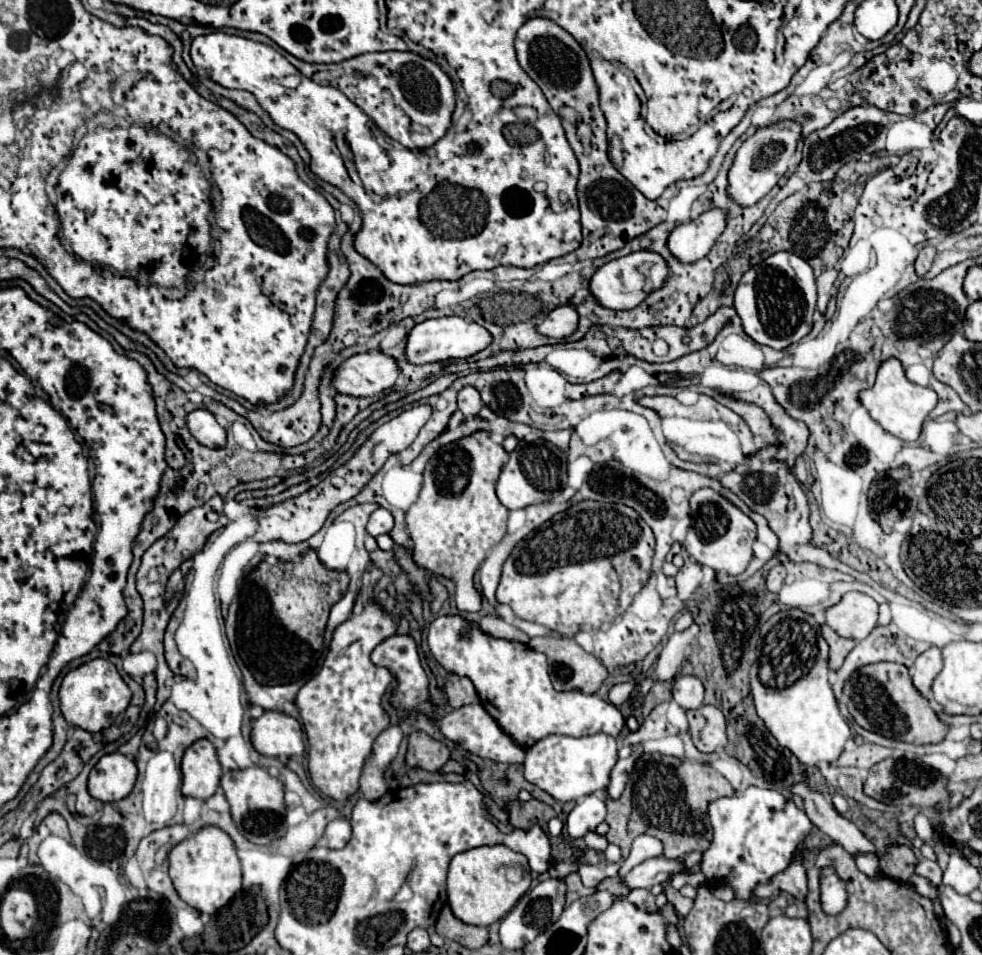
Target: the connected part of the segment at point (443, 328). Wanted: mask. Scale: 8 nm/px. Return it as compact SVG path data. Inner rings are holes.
M462 317L428 319L424 323L414 325L414 329L410 331L408 345L406 345L406 357L410 363L416 363L416 365L446 361L446 359L464 359L464 357L476 355L488 345L490 345L490 333L474 321L466 321Z

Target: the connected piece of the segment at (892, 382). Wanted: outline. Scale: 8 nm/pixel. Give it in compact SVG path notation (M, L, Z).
M888 359L880 365L874 387L860 393L860 401L870 411L870 417L882 425L884 431L888 431L890 435L894 435L902 441L916 441L920 437L922 423L924 423L926 415L936 407L938 397L932 389L910 383L904 375L900 361Z

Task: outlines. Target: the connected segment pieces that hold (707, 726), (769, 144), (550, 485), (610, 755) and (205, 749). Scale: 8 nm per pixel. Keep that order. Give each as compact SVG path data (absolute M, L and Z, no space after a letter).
M702 705L694 711L686 711L690 723L690 737L698 751L714 753L726 745L724 715L714 705Z
M784 119L784 121L772 123L768 127L762 127L752 137L748 137L742 143L742 147L738 149L734 165L728 173L728 183L730 183L728 193L730 193L730 197L736 199L744 207L750 207L750 205L758 203L780 181L780 177L786 173L788 161L796 151L800 135L802 135L802 125L792 121L792 119Z
M544 439L534 441L534 443L520 441L518 447L510 453L510 461L502 467L502 473L500 473L500 479L496 485L496 495L504 507L524 509L528 505L548 501L554 491L560 491L564 487L566 487L566 455L564 455L564 451Z
M606 733L588 735L588 737L566 737L566 735L548 735L526 751L524 777L536 787L550 793L556 801L566 803L590 793L602 791L610 783L610 771L618 761L616 739Z
M208 739L192 743L182 757L182 795L206 801L220 787L222 767Z

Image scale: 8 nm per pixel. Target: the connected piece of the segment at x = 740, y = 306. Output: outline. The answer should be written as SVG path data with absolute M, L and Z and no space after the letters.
M774 253L760 265L744 273L734 293L734 309L742 319L744 333L772 349L784 349L798 343L812 329L812 313L816 309L816 281L812 267L794 253Z

